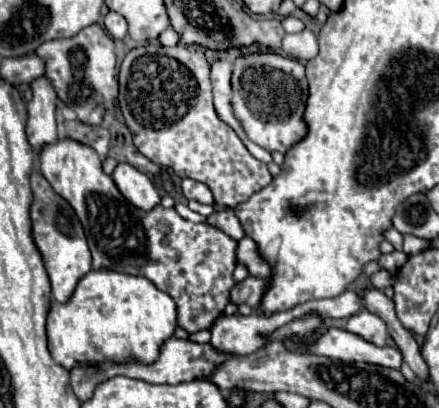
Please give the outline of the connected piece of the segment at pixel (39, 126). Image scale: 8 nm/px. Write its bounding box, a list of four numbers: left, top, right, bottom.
[26,77,58,153]

